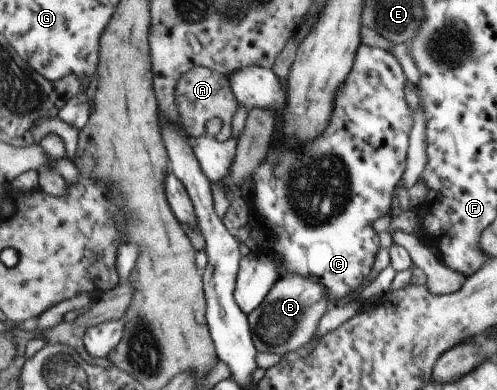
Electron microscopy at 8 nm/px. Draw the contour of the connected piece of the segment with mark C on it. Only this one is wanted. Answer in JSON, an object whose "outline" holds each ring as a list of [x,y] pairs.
{"outline":[[[361,45],[358,47],[358,52],[355,58],[355,63],[352,72],[346,79],[346,82],[339,88],[337,92],[337,99],[335,100],[335,111],[332,115],[330,124],[326,129],[326,132],[322,136],[319,136],[315,141],[306,143],[305,145],[299,145],[290,150],[289,143],[285,138],[285,133],[281,130],[285,127],[285,112],[289,108],[289,90],[288,84],[282,81],[277,75],[274,69],[269,69],[263,66],[254,65],[252,67],[244,67],[241,70],[234,71],[229,76],[232,90],[237,96],[239,102],[246,108],[247,111],[252,110],[253,106],[260,108],[270,109],[277,116],[277,130],[275,131],[275,138],[273,139],[273,145],[271,145],[271,151],[268,158],[261,163],[259,169],[255,172],[252,178],[255,180],[255,189],[252,194],[243,193],[250,204],[252,214],[251,224],[254,227],[262,228],[260,220],[268,220],[275,227],[274,234],[269,237],[273,237],[275,255],[279,256],[281,260],[281,272],[285,275],[302,275],[314,277],[317,281],[320,281],[329,292],[331,298],[330,305],[334,306],[335,300],[344,298],[348,294],[352,294],[356,288],[362,288],[362,284],[366,284],[366,280],[370,280],[370,276],[374,276],[374,272],[378,272],[378,268],[374,268],[374,264],[378,264],[378,252],[382,251],[382,244],[378,243],[377,234],[372,230],[372,222],[380,216],[391,216],[390,210],[392,210],[392,198],[394,198],[394,190],[398,188],[398,184],[402,184],[402,176],[406,176],[406,164],[410,164],[410,136],[414,136],[414,113],[409,109],[406,98],[404,98],[404,86],[406,86],[406,76],[400,68],[399,62],[388,51],[380,49],[378,47],[370,47],[368,45]]]}

